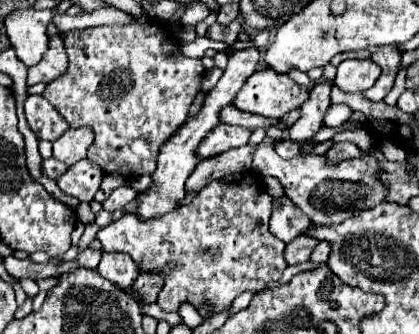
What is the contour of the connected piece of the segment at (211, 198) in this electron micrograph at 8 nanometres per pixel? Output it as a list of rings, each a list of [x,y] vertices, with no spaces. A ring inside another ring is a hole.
[[[237,174],[207,184],[207,188],[203,188],[191,204],[179,206],[167,216],[141,220],[135,214],[127,214],[121,220],[101,228],[97,240],[103,244],[103,252],[129,254],[141,272],[159,270],[163,274],[165,286],[157,298],[161,310],[177,312],[181,302],[189,302],[195,308],[209,304],[215,312],[223,312],[241,292],[263,290],[269,282],[277,282],[287,268],[283,260],[285,244],[269,232],[271,200],[273,198],[267,194],[267,190],[261,184],[257,186],[257,180],[245,180],[243,174]]]

